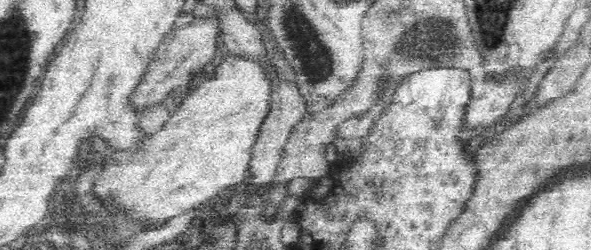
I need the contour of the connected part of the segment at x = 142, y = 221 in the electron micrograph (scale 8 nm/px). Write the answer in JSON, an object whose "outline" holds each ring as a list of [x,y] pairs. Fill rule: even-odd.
{"outline":[[[231,54],[216,67],[212,78],[188,93],[158,132],[142,136],[136,147],[114,149],[111,158],[104,159],[102,172],[96,173],[92,189],[98,200],[110,210],[109,216],[122,218],[112,222],[115,234],[120,234],[122,221],[130,221],[131,227],[140,230],[160,229],[166,220],[207,206],[212,200],[216,201],[228,186],[243,182],[260,126],[270,110],[272,87],[272,78],[264,72],[262,64]]]}

